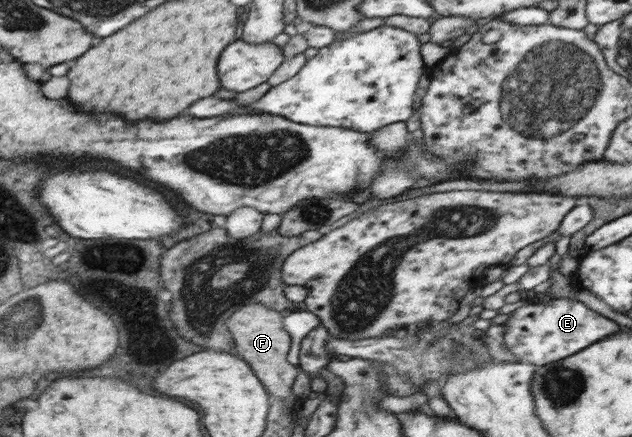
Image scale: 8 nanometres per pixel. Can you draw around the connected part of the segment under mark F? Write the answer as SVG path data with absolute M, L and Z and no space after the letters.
M263 303L246 304L239 307L233 316L225 322L227 330L231 332L235 340L237 352L247 360L255 372L255 376L267 386L271 396L291 402L296 399L292 386L297 374L302 372L299 367L293 366L287 361L287 355L292 345L291 335L285 330L284 317L275 309L269 308Z

